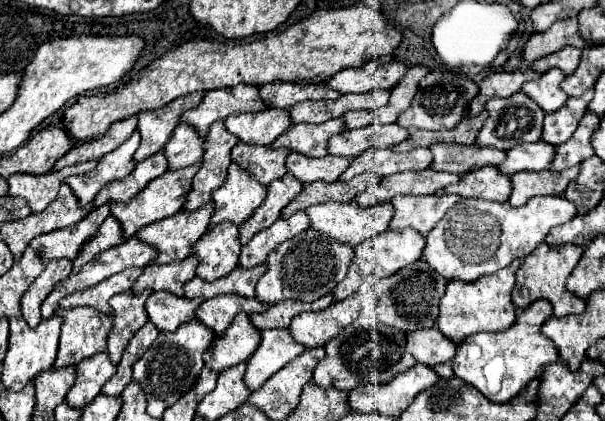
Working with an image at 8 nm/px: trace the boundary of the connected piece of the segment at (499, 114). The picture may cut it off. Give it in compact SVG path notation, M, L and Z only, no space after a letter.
M515 92L515 96L509 96L509 98L489 100L485 108L489 110L489 118L485 120L483 128L479 130L479 136L477 136L479 146L493 146L499 150L509 150L509 148L519 146L527 140L525 138L527 130L529 130L529 142L541 140L541 128L543 128L545 112L537 106L535 100L531 100L523 92Z

